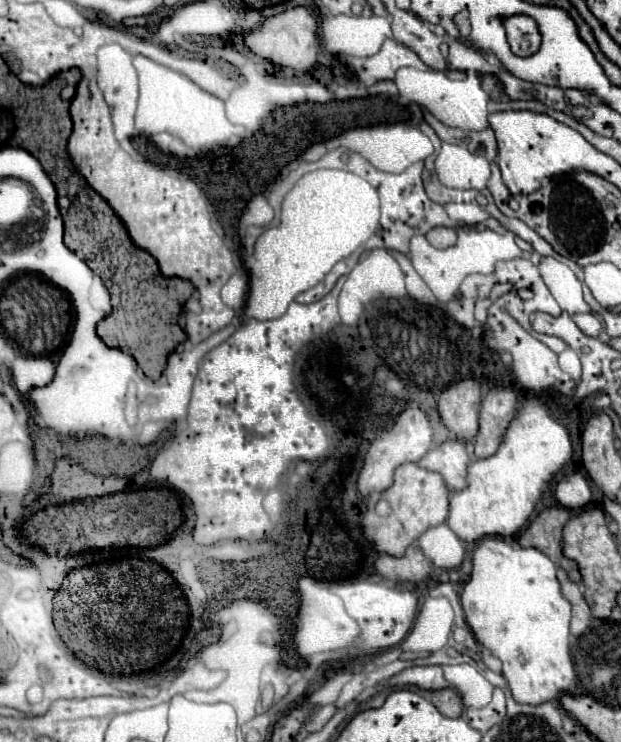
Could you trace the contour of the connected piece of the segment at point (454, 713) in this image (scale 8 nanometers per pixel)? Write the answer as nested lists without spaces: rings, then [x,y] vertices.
[[[439,689],[439,691],[421,691],[421,695],[425,699],[429,699],[437,711],[441,711],[441,715],[445,717],[461,717],[463,713],[463,703],[461,697],[457,695],[457,691],[453,689]]]

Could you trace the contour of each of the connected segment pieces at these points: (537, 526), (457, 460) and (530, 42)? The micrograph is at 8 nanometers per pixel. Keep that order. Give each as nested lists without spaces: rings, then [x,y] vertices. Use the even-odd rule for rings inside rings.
[[[549,507],[541,511],[531,525],[519,535],[519,545],[521,547],[537,547],[541,553],[549,555],[555,565],[565,569],[569,579],[573,583],[581,581],[579,569],[575,561],[567,559],[561,549],[561,531],[569,519],[569,511],[565,507]]]
[[[451,439],[451,441],[441,443],[439,447],[431,449],[419,461],[419,467],[443,475],[445,485],[449,487],[449,491],[459,491],[467,483],[465,481],[467,463],[469,463],[469,455],[467,455],[465,441]]]
[[[509,17],[505,21],[507,29],[507,41],[511,51],[517,57],[529,57],[539,51],[541,45],[541,33],[537,29],[537,23],[529,17]]]

